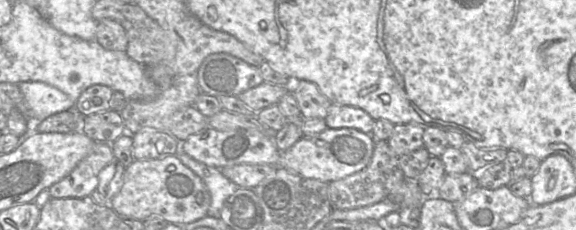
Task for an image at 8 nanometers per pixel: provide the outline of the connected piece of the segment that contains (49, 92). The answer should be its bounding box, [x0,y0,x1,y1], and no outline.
[18,82,76,122]

